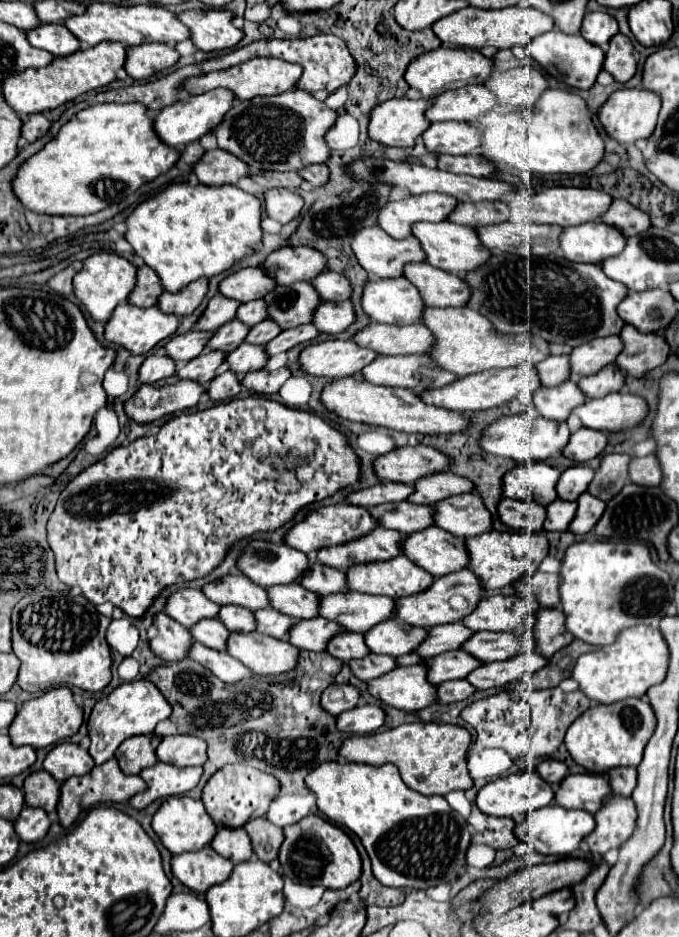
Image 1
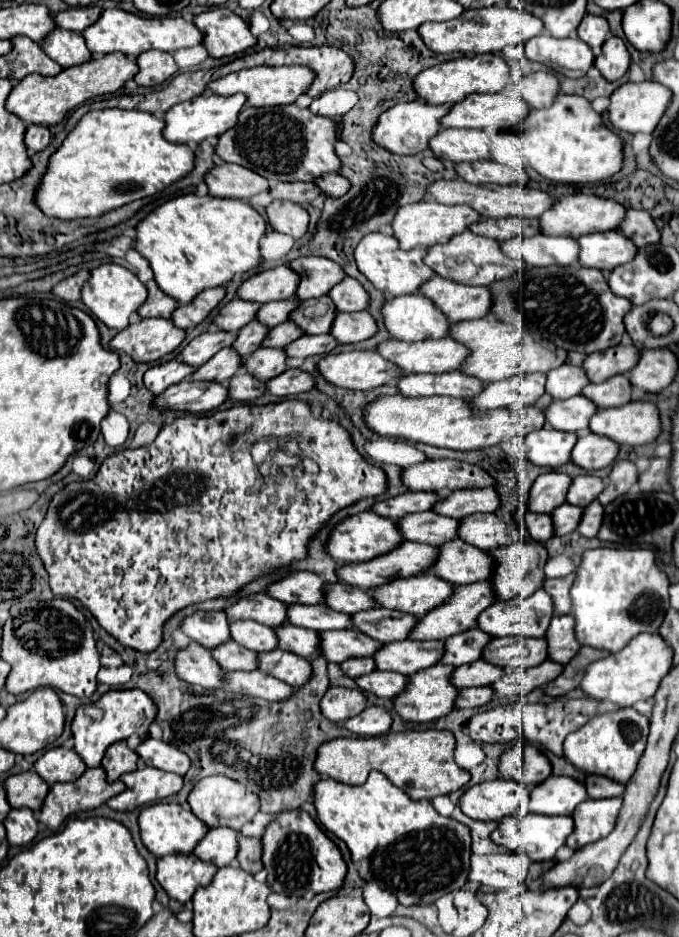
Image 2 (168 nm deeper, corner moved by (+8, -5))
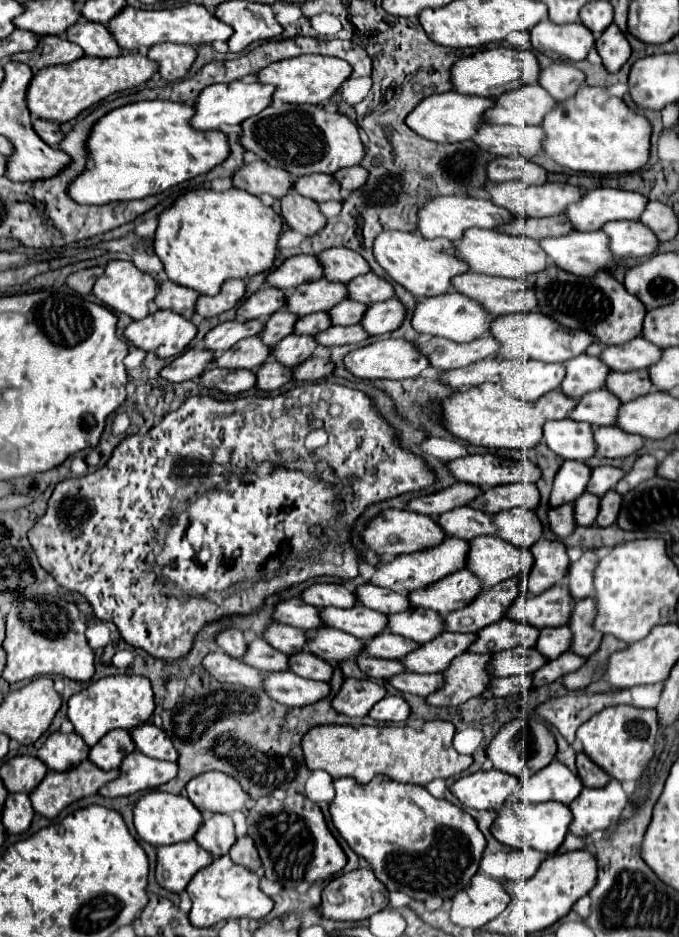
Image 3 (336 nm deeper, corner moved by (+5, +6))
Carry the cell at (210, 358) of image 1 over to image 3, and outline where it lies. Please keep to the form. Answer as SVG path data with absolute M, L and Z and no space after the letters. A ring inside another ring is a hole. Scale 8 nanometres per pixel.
M251 336L241 340L233 350L227 350L223 356L215 358L217 366L221 368L247 368L257 370L271 354L271 346L263 344L259 336Z

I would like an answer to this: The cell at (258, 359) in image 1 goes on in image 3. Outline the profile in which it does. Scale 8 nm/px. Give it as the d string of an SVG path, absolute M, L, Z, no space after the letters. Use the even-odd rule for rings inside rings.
M291 334L283 338L275 348L273 348L273 358L279 360L281 364L287 364L289 368L299 366L307 358L311 358L313 350L317 348L315 336L305 336L305 334Z

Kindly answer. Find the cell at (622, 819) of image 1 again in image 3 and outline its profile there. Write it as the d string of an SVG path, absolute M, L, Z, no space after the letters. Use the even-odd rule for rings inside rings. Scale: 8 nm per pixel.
M611 778L603 788L583 788L575 802L569 804L573 812L571 832L575 836L589 836L597 830L607 830L619 822L629 798L621 788L621 782Z

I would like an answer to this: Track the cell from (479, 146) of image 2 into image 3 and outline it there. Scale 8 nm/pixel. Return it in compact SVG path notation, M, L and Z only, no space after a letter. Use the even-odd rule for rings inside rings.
M483 124L479 132L473 136L473 142L479 144L479 148L495 154L495 156L523 156L533 158L535 154L543 152L543 140L545 132L541 126L499 126L499 124Z

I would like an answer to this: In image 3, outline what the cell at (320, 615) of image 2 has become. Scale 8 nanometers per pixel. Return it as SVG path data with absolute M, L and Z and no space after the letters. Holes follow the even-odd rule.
M359 604L359 608L323 608L321 618L331 628L339 628L347 634L353 634L359 640L371 640L387 630L387 616L383 612L375 612Z

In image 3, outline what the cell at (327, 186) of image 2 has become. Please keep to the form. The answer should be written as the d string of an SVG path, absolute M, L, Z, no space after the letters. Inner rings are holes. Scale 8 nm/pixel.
M355 166L355 168L343 168L343 172L337 172L335 178L339 180L341 188L347 192L359 190L361 186L365 186L369 172L363 166Z

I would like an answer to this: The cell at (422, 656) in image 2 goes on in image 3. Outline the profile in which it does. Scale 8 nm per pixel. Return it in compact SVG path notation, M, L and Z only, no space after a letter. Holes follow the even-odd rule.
M445 632L439 636L439 640L433 640L431 644L423 644L415 656L409 656L407 660L401 660L407 664L409 672L419 672L419 674L437 674L445 672L451 662L465 654L469 646L477 640L475 634L461 634L461 632Z

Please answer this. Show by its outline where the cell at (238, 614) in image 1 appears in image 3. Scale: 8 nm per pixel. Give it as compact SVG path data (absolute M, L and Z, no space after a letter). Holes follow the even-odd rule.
M271 624L265 630L265 640L287 656L307 650L307 632L287 624Z

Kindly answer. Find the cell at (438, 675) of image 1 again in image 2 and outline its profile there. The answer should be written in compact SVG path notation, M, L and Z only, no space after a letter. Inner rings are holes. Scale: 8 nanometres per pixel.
M482 659L474 663L464 663L452 671L452 685L454 687L480 687L480 685L490 685L496 679L504 675L502 667L484 663Z

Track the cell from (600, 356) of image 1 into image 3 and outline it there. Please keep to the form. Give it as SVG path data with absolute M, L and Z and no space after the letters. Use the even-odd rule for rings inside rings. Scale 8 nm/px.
M637 336L635 340L629 340L627 344L621 346L609 346L603 354L601 360L607 362L611 370L617 372L631 372L631 370L645 370L655 364L663 354L661 348L645 340L643 336Z

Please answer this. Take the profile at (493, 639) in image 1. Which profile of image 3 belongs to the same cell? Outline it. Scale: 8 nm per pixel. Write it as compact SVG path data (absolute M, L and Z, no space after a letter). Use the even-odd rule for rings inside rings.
M559 626L559 628L543 628L539 642L537 642L537 650L543 652L543 656L547 656L549 660L559 658L563 652L567 652L571 648L571 630L567 626Z

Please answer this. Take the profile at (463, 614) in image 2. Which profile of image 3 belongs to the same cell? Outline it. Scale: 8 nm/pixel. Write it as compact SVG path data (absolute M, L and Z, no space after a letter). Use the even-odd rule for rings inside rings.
M523 578L505 580L493 588L487 588L467 608L445 616L447 630L451 632L479 632L481 628L503 620L509 606L523 592Z

